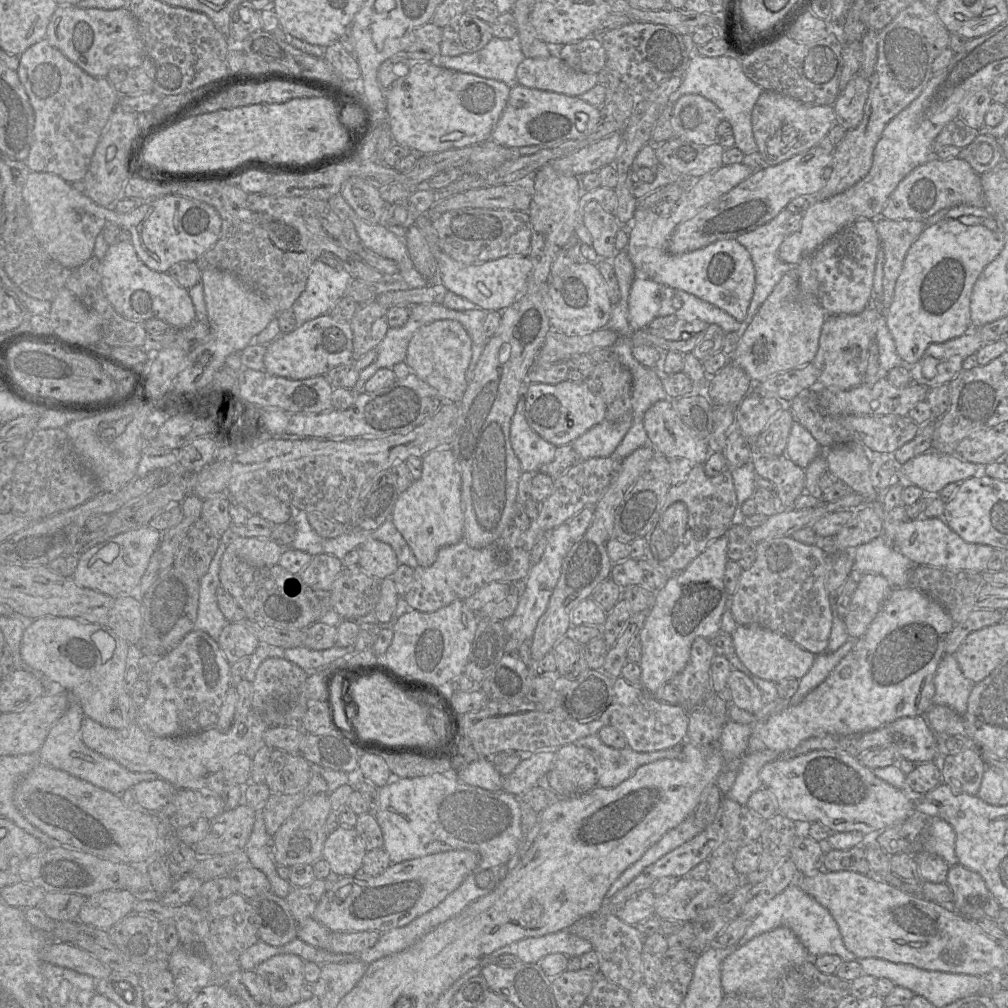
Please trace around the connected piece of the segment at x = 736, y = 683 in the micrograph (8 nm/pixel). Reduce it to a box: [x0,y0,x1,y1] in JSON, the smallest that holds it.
[727,669,763,712]

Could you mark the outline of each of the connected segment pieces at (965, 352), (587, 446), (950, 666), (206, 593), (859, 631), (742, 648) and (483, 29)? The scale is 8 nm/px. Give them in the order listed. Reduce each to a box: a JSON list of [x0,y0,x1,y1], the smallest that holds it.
[[907,332,985,388],[570,413,632,461],[933,654,974,715],[195,543,228,641],[844,574,893,638],[731,625,816,683],[441,13,492,56]]

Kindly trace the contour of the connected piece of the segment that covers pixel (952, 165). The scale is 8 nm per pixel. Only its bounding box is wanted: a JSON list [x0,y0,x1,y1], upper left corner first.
[880,158,986,220]

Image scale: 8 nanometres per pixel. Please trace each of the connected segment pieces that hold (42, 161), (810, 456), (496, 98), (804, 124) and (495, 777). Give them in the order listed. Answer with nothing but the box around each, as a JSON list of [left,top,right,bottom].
[[18,39,119,182],[783,422,825,469],[385,61,511,154],[751,90,836,165],[457,758,504,790]]

